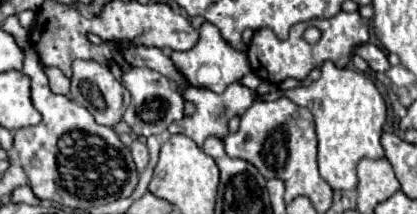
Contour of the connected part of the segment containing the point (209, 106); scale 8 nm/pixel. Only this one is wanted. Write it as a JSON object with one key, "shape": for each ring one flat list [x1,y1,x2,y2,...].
{"shape":[[239,82,231,84,223,94,215,94,215,92,207,90,207,88,187,86,183,98,189,100,189,102,193,102,193,104,197,106,197,112,193,114,193,118,183,118,181,122,177,122,177,132,189,136,191,140,195,140,197,146,203,146,203,142,205,142,207,136,219,136,219,138,225,138,225,136,229,134,229,130,227,130,227,122,229,122,233,116,241,116,241,114,253,104,253,90,241,86]]}

